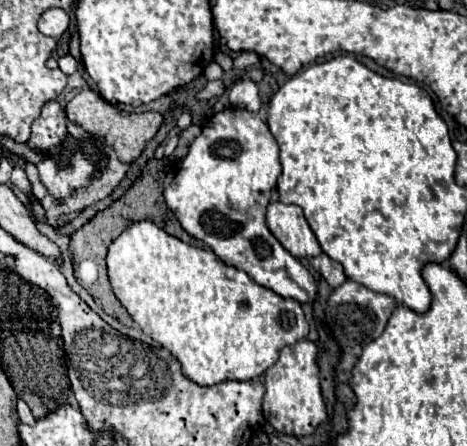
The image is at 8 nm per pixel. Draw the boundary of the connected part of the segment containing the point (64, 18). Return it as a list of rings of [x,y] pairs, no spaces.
[[[50,8],[46,10],[40,20],[38,20],[38,30],[44,34],[44,36],[50,36],[50,38],[60,38],[66,28],[70,24],[70,18],[64,10],[60,8]]]

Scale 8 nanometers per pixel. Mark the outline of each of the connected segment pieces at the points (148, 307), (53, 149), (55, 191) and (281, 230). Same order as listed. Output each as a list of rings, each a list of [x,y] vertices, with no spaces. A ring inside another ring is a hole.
[[[134,222],[126,228],[110,244],[106,262],[114,294],[132,320],[146,336],[168,348],[174,358],[180,360],[184,374],[200,386],[214,386],[224,380],[258,378],[276,364],[284,346],[302,342],[310,332],[300,302],[278,296],[270,288],[254,282],[244,270],[218,260],[214,252],[186,244],[166,234],[154,222]]]
[[[52,100],[52,102],[46,102],[46,106],[42,106],[40,116],[32,122],[32,136],[30,136],[28,144],[46,154],[58,154],[60,152],[58,144],[62,142],[62,138],[66,134],[68,134],[66,114],[64,114],[62,106],[56,100]],[[34,134],[42,134],[42,138],[38,138]]]
[[[76,150],[70,154],[68,164],[60,166],[56,160],[42,160],[38,164],[40,182],[46,186],[54,200],[66,200],[74,196],[76,190],[88,188],[94,180],[96,168],[86,160],[86,156]]]
[[[274,202],[268,206],[266,222],[276,240],[296,258],[314,258],[318,256],[320,244],[310,230],[302,208],[294,204]]]

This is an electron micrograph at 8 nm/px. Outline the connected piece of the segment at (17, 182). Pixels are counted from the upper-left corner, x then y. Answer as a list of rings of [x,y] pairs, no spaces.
[[[14,168],[10,180],[12,180],[12,186],[18,188],[22,194],[26,194],[26,196],[32,194],[32,184],[30,184],[30,180],[22,168]]]

